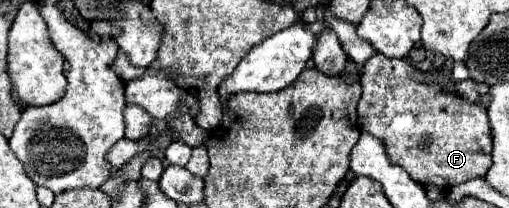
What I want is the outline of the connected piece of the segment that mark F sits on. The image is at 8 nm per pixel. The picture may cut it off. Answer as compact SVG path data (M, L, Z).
M374 54L368 58L360 70L362 78L362 98L358 102L358 124L360 130L370 132L386 144L386 152L394 164L402 166L412 180L418 184L436 184L438 188L452 188L472 178L480 178L490 170L492 164L492 132L488 122L488 112L478 102L464 102L452 94L420 82L418 70L408 60L384 58L384 54Z

